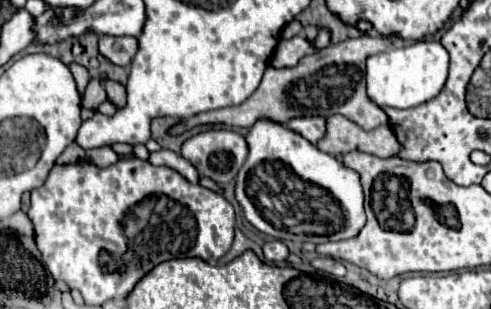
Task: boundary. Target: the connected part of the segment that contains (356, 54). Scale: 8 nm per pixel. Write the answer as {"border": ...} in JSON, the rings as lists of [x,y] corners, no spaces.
{"border":[[[383,36],[347,38],[347,40],[339,42],[339,44],[331,44],[327,48],[321,48],[315,54],[303,56],[299,60],[299,64],[293,66],[293,68],[279,68],[277,70],[277,68],[269,66],[265,70],[265,76],[263,76],[257,92],[253,92],[253,96],[249,96],[249,100],[245,100],[245,104],[219,108],[219,110],[211,110],[211,112],[203,112],[203,114],[185,118],[185,120],[173,124],[169,128],[169,134],[183,134],[185,130],[191,130],[193,126],[203,126],[203,124],[225,124],[225,126],[235,126],[235,128],[251,128],[259,118],[267,118],[267,120],[273,120],[277,124],[285,124],[291,118],[297,118],[297,116],[323,116],[323,118],[329,118],[333,114],[347,116],[349,120],[357,122],[365,130],[373,130],[373,128],[377,128],[381,124],[387,124],[389,120],[387,120],[387,114],[377,104],[373,104],[373,100],[369,100],[369,96],[365,92],[365,60],[371,54],[383,52],[385,48],[393,46],[395,42],[397,42],[397,36],[389,36],[389,38],[383,38]]]}

